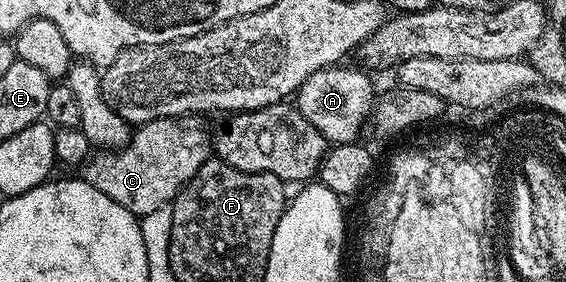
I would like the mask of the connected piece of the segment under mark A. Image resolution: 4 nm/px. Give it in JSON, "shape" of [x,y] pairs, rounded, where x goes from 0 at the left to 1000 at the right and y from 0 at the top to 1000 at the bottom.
{"shape":[[[613,227],[578,234],[572,248],[553,255],[534,298],[518,348],[528,404],[567,468],[580,507],[620,504],[640,433],[657,383],[659,330],[648,277],[634,248],[618,248]]]}

